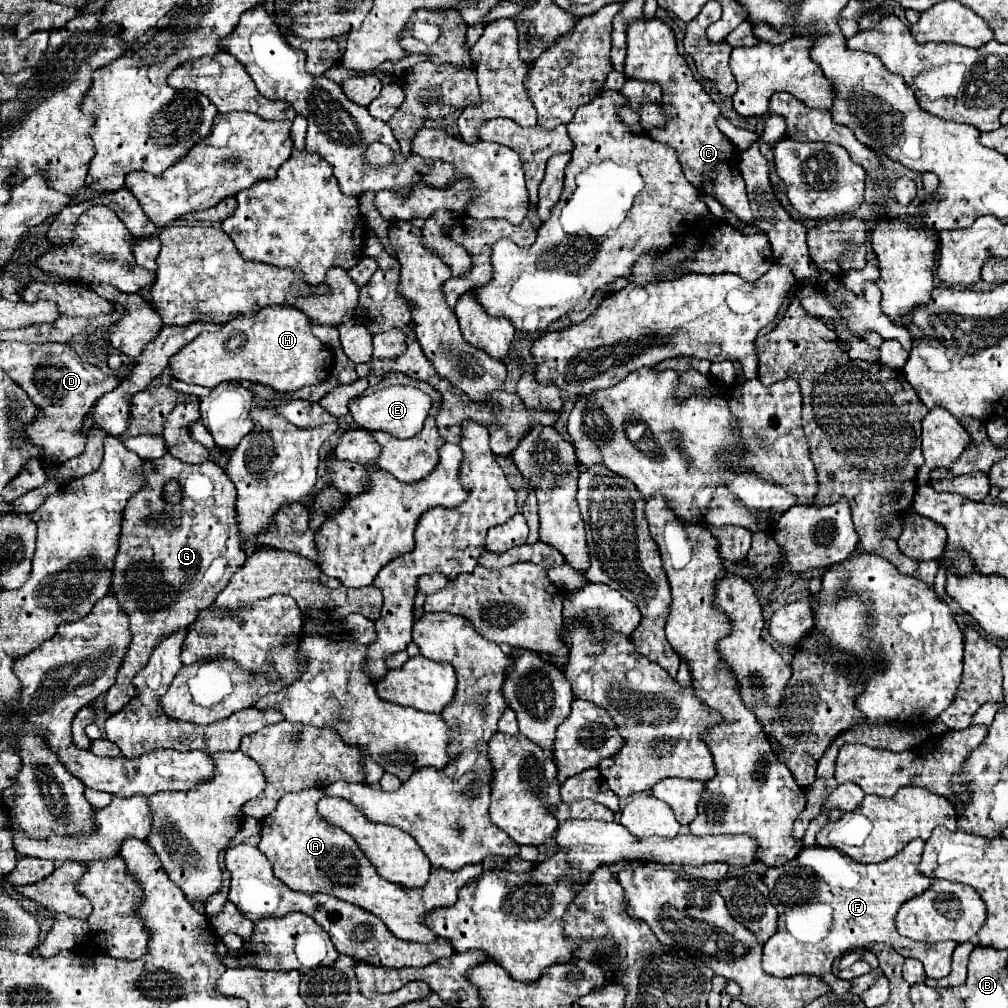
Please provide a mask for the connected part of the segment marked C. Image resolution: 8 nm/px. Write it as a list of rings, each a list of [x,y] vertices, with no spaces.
[[[639,18],[627,24],[627,64],[625,74],[637,80],[657,82],[663,88],[663,104],[677,110],[677,118],[667,116],[665,128],[653,128],[649,138],[655,142],[669,144],[679,158],[681,170],[687,180],[699,188],[705,196],[719,200],[725,208],[739,216],[741,222],[753,224],[745,182],[735,166],[735,150],[727,136],[717,128],[719,108],[703,90],[703,86],[693,78],[685,58],[677,52],[677,42],[671,28],[659,18]]]

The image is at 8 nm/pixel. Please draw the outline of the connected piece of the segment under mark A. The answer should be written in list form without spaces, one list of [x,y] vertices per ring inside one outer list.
[[[303,790],[303,792],[291,792],[285,794],[279,804],[277,810],[273,814],[269,814],[267,818],[261,820],[261,842],[259,842],[259,850],[267,856],[267,860],[273,866],[273,874],[291,890],[295,892],[307,892],[307,894],[315,894],[315,892],[327,892],[339,900],[351,902],[371,914],[375,914],[397,938],[405,940],[405,942],[435,942],[437,936],[421,922],[423,914],[439,908],[439,906],[451,906],[457,900],[457,892],[461,890],[461,886],[469,884],[471,880],[475,880],[483,868],[481,866],[465,866],[463,870],[451,872],[451,870],[443,870],[443,868],[431,868],[431,876],[429,882],[423,888],[403,888],[399,884],[391,884],[385,878],[381,878],[373,864],[367,860],[367,856],[361,852],[361,848],[355,844],[355,840],[343,832],[341,828],[335,828],[333,824],[325,822],[319,812],[317,812],[317,802],[323,798],[323,790]]]

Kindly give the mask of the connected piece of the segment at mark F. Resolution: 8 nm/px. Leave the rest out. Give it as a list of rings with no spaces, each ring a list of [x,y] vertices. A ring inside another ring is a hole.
[[[913,840],[897,856],[893,856],[885,862],[861,864],[833,848],[815,845],[804,847],[795,858],[795,862],[791,860],[783,866],[769,868],[761,878],[767,884],[773,904],[779,912],[779,928],[777,928],[775,936],[763,946],[765,974],[779,976],[779,978],[791,978],[795,974],[813,974],[817,978],[823,978],[835,994],[845,994],[851,990],[851,984],[847,980],[831,976],[833,960],[839,958],[849,948],[857,948],[867,942],[883,942],[883,944],[893,946],[905,958],[921,960],[925,966],[925,974],[929,978],[945,978],[951,970],[951,954],[957,944],[955,942],[937,942],[937,944],[915,942],[915,940],[903,938],[895,928],[895,914],[901,908],[901,904],[919,896],[921,892],[925,892],[931,886],[931,880],[917,872],[921,852],[923,852],[923,840]]]

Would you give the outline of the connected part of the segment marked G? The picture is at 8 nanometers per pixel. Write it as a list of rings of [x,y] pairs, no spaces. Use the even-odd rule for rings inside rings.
[[[167,452],[163,458],[147,460],[143,464],[143,474],[149,484],[139,490],[125,508],[123,534],[111,582],[111,594],[121,602],[131,620],[133,642],[123,660],[115,686],[111,686],[105,694],[105,710],[109,714],[117,714],[119,710],[123,710],[123,706],[129,704],[129,700],[137,696],[133,678],[149,662],[151,650],[163,638],[179,632],[181,628],[189,628],[195,622],[199,610],[215,602],[217,594],[227,586],[231,574],[239,570],[239,566],[243,566],[243,562],[247,560],[245,550],[239,546],[239,524],[235,522],[237,494],[225,470],[221,470],[215,462],[203,462],[199,466],[185,464]],[[171,478],[179,480],[181,484],[182,497],[179,504],[169,504],[163,500],[163,486]]]

